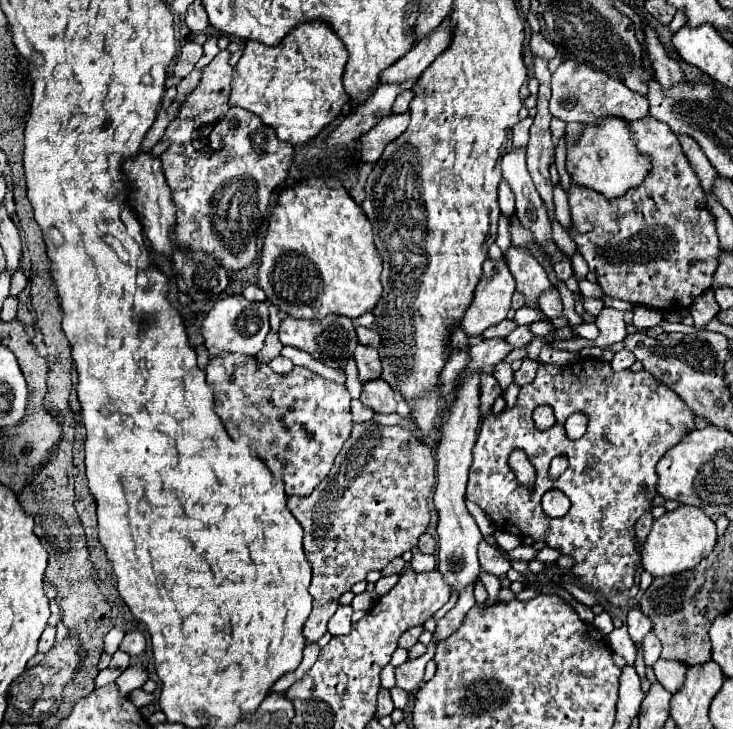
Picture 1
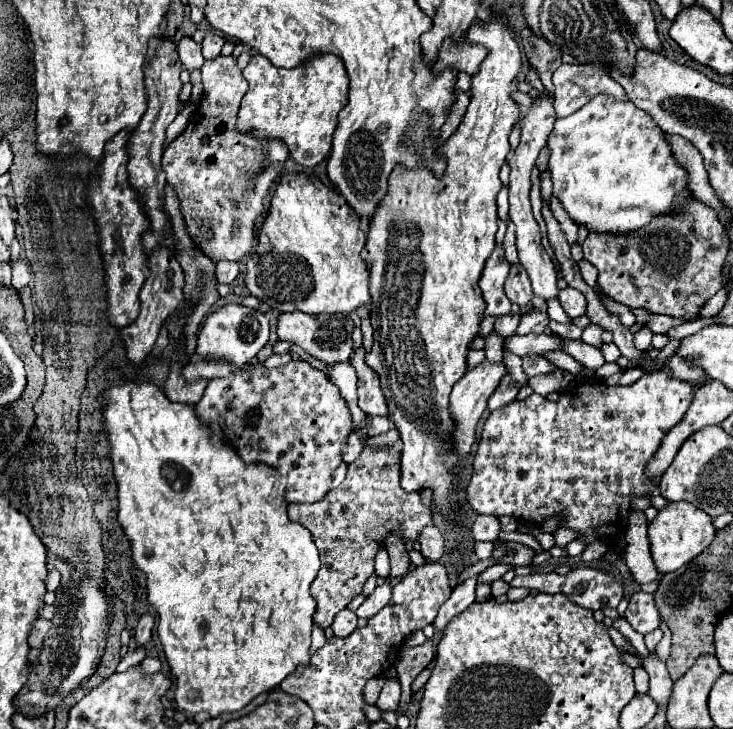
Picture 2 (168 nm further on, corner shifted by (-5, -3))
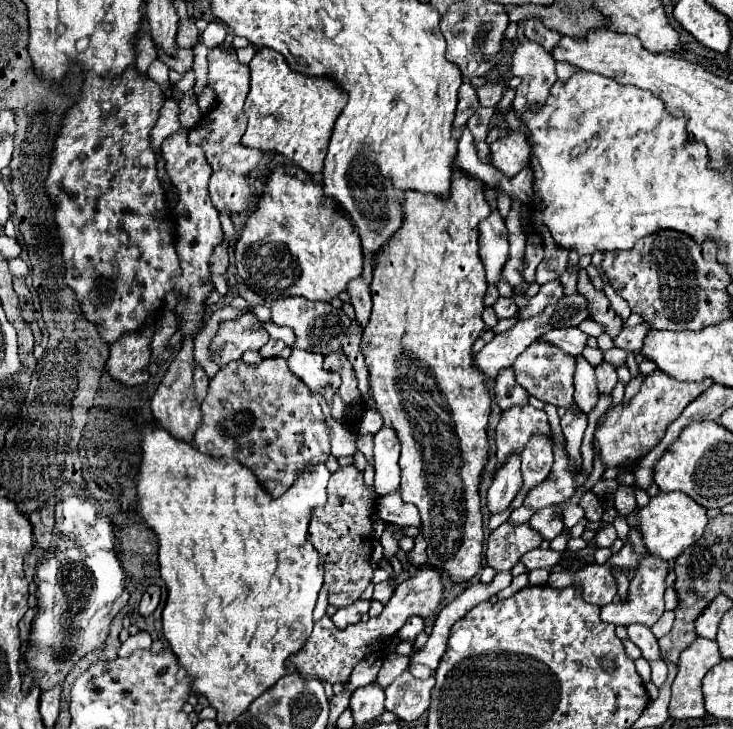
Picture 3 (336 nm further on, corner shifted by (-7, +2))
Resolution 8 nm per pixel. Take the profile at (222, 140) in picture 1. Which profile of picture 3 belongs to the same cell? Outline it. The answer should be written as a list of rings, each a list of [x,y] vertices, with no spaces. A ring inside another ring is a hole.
[[[221,47],[209,49],[207,61],[209,61],[209,79],[211,79],[209,87],[215,91],[215,107],[203,113],[197,127],[187,131],[187,141],[189,145],[197,145],[203,149],[205,159],[213,169],[209,179],[209,195],[211,195],[213,207],[219,213],[227,213],[231,217],[235,213],[247,211],[253,205],[255,179],[251,179],[251,171],[261,165],[265,151],[245,147],[241,143],[243,125],[245,125],[243,103],[249,93],[249,67],[241,65],[233,51],[227,51]]]

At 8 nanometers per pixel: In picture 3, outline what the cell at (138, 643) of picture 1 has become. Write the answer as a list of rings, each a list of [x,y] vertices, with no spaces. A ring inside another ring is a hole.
[[[151,585],[151,587],[143,593],[141,603],[139,603],[139,613],[141,613],[141,617],[151,615],[151,613],[157,609],[159,599],[161,599],[161,589],[159,589],[159,585]]]

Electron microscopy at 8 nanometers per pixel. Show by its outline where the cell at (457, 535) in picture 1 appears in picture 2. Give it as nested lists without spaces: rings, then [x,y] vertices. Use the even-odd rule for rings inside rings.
[[[487,358],[475,366],[473,370],[467,370],[465,376],[453,386],[453,392],[451,392],[451,416],[455,420],[455,434],[453,434],[453,440],[455,440],[455,450],[459,454],[459,468],[465,466],[465,460],[471,456],[471,446],[475,442],[475,426],[483,414],[483,410],[487,408],[487,398],[495,392],[495,388],[499,386],[501,378],[507,374],[507,368],[503,362],[489,362]]]

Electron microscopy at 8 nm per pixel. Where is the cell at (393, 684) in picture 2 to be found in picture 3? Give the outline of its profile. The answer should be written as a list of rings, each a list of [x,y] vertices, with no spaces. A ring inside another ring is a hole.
[[[391,653],[385,657],[381,669],[379,669],[379,675],[377,675],[377,685],[379,687],[389,687],[389,683],[393,683],[403,671],[407,671],[409,667],[409,657],[403,657],[403,655],[397,655],[397,653]]]

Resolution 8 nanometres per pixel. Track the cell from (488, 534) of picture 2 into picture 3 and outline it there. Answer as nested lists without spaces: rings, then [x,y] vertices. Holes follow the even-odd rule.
[[[513,455],[513,457],[507,459],[505,467],[499,469],[495,481],[491,483],[491,487],[487,491],[487,511],[489,511],[489,515],[503,513],[511,505],[517,491],[521,489],[523,477],[521,477],[521,471],[519,471],[519,463],[521,463],[521,459],[517,459],[517,455]]]

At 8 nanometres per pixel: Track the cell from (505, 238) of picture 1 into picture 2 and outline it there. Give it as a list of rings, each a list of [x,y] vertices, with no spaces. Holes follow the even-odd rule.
[[[507,186],[501,188],[501,192],[497,194],[497,208],[499,208],[499,218],[503,222],[509,222],[509,216],[507,216]]]

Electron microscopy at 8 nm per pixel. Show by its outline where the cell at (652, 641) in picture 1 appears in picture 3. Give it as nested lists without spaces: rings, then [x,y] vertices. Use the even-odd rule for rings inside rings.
[[[665,611],[663,615],[661,615],[661,619],[651,627],[651,631],[653,631],[653,635],[657,637],[657,639],[661,639],[663,635],[667,635],[669,631],[671,631],[671,625],[673,625],[673,619],[675,619],[675,615],[673,615],[673,611]]]

